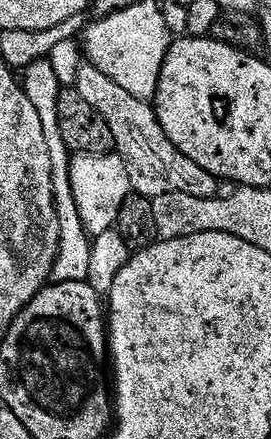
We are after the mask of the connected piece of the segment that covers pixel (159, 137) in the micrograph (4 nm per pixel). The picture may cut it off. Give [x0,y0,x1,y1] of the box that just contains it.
[99,85,219,201]

